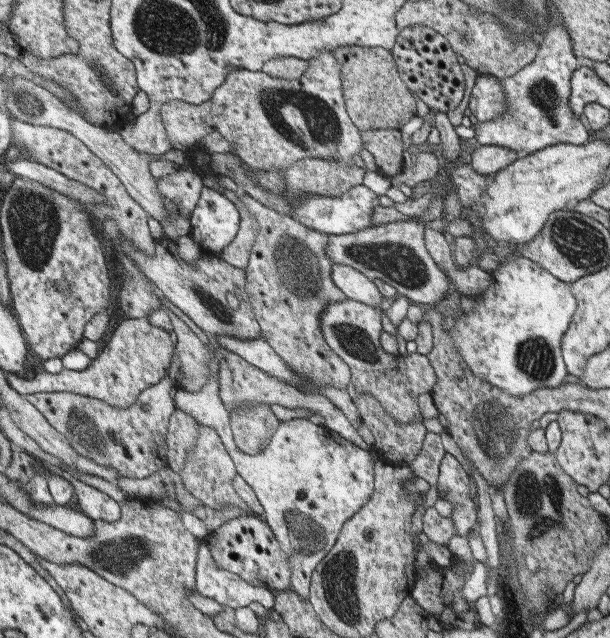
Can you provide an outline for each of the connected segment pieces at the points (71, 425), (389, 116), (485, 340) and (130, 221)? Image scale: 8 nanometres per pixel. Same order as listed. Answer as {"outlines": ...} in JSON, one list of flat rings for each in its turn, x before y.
{"outlines":[[[165,377,160,384,144,391,134,406,121,410,104,400,73,392,40,392,26,397,81,453,108,468,116,468,122,477,148,479,169,464,167,428,176,410,170,398,170,389,175,386]],[[340,46,334,51,334,56,341,63,348,114,351,114,360,130,399,130,412,116,416,116,413,92,408,90,401,76,398,76,391,51,378,46]],[[522,256,507,258,491,274,491,285,475,297,478,304,474,312,462,315,457,311,458,322,448,334,455,339,460,358,470,368,472,374,494,386,508,390,510,394,522,397,541,388,554,388,563,385,568,370,562,360,562,337,568,330,576,312,578,301,569,283,556,278,546,267,533,259]],[[16,118,14,130,13,145,24,147,30,159,44,163,50,168,55,168,66,176,83,182,105,194,109,198,107,202,90,204,89,209,98,212,98,214,104,214,102,218,115,220,118,224,120,237,134,239,139,249,151,255,157,254,158,240,152,236,152,230,150,230,151,214,130,194,124,181,108,166,108,163,80,138,66,130,33,125]]]}

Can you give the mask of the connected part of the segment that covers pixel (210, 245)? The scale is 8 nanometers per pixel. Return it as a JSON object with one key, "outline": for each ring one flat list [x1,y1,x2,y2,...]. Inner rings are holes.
{"outline":[[203,186,200,198,191,214,191,232,189,236,197,242,205,255,218,256,235,239,240,228,241,216,237,206,216,189]]}

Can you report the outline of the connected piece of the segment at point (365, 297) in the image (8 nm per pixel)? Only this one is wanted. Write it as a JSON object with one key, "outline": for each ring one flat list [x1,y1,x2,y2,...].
{"outline":[[345,264,332,265,334,283,348,299,354,299,370,306,378,306,382,302,383,294,377,289,373,279,363,279,351,266]]}

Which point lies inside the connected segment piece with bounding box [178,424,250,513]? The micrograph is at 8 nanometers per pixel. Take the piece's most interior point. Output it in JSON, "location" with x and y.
{"location":[209,473]}

